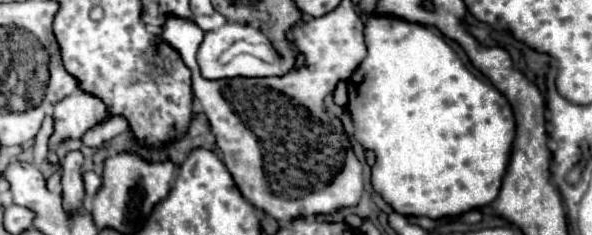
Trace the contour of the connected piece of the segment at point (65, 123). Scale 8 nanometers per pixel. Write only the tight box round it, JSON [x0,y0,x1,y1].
[48,91,110,149]

